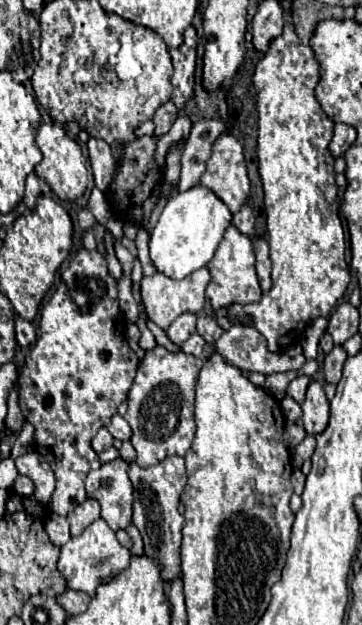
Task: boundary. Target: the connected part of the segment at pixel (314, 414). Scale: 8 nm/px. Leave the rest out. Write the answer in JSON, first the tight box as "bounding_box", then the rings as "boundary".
{"bounding_box":[302,380,330,436],"boundary":[[[314,380],[312,386],[308,386],[306,400],[302,404],[302,424],[306,434],[318,436],[326,430],[328,410],[330,410],[330,402],[324,394],[324,388]]]}

